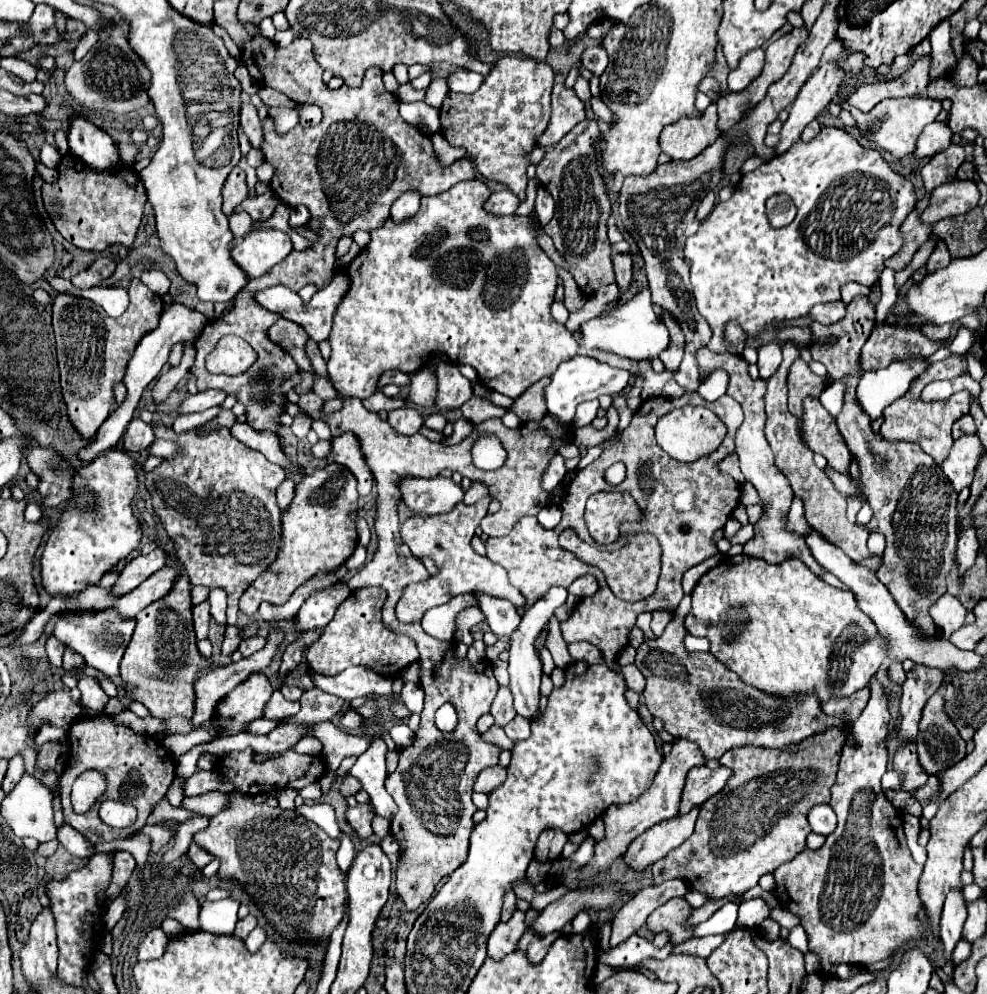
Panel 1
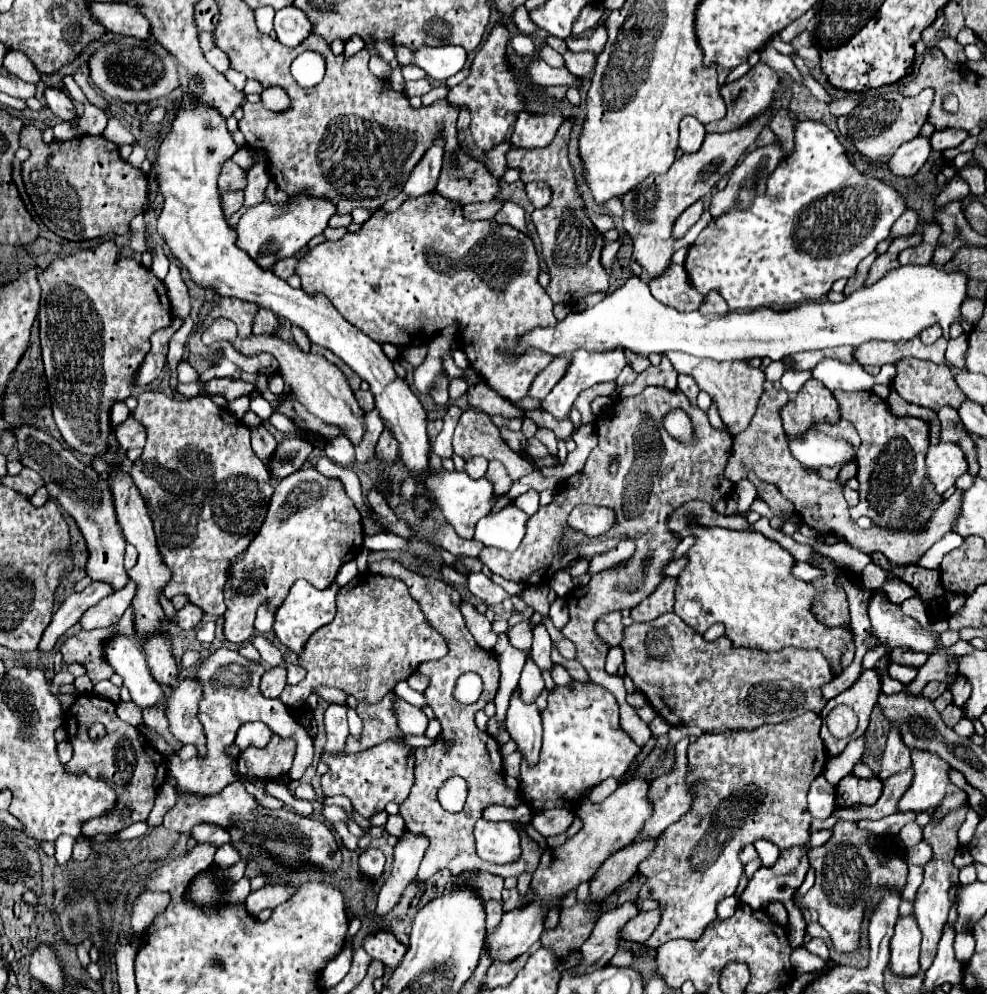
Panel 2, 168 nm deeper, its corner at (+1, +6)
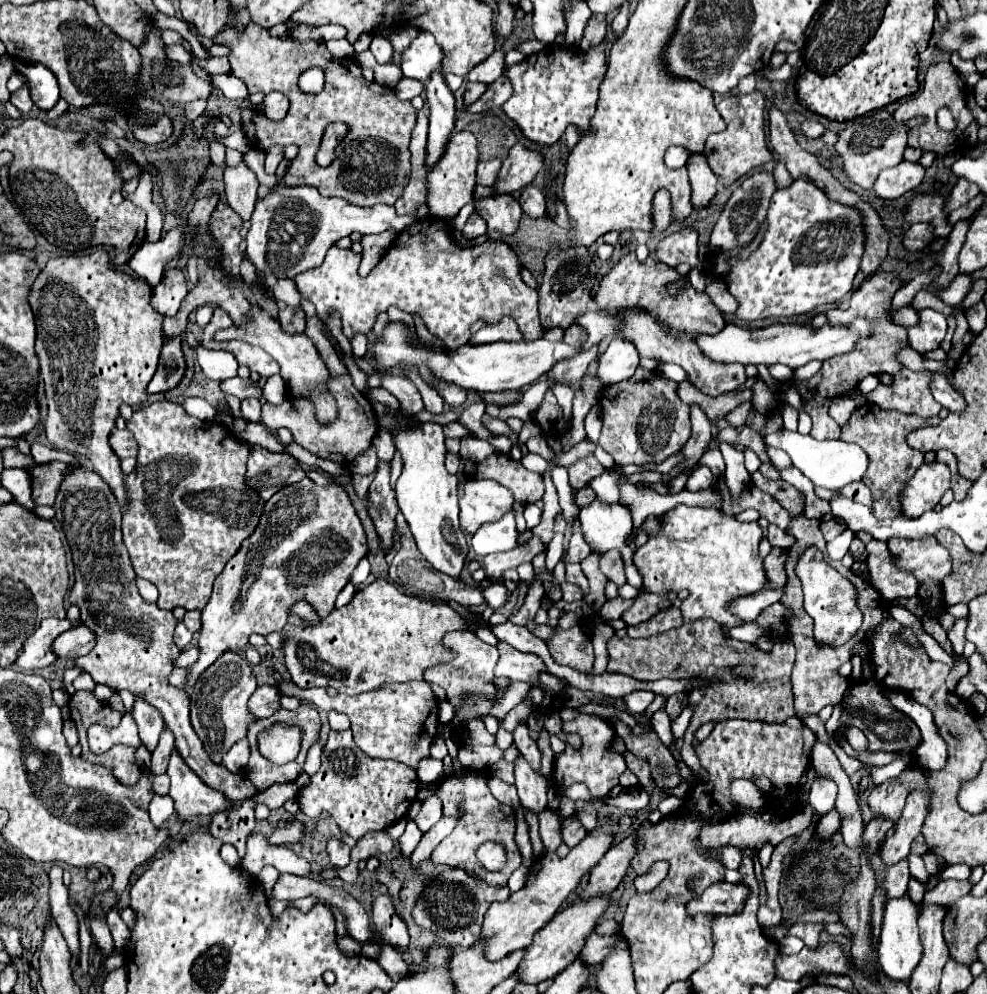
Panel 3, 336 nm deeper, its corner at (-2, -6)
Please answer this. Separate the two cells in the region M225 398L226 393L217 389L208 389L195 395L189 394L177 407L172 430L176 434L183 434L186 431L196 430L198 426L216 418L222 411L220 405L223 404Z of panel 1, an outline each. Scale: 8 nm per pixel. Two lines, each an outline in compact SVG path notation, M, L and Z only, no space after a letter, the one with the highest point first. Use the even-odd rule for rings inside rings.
M208 389L205 392L198 392L195 395L189 394L186 399L177 407L176 416L190 413L200 413L207 409L220 406L226 398L226 393L217 389Z
M217 406L200 413L176 416L175 422L171 428L176 434L183 434L186 433L186 431L196 430L198 426L204 425L207 421L216 418L220 411L222 411L220 406Z

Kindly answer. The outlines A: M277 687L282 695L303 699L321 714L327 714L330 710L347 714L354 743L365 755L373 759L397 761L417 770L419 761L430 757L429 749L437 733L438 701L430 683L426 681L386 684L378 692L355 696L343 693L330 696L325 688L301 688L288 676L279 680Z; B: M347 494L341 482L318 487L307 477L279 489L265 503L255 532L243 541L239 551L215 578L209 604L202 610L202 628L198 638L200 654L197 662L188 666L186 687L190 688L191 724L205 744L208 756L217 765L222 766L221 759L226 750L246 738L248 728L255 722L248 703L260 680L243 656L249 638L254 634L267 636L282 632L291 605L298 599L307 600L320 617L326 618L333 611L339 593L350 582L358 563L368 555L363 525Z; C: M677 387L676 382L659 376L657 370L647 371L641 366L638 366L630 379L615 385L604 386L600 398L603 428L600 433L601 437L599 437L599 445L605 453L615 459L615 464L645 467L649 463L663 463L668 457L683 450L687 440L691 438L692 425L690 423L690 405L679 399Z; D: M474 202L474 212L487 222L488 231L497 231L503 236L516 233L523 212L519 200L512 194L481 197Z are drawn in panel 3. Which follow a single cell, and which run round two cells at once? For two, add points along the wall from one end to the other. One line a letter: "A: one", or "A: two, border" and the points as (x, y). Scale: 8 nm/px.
A: one
B: two, border (242, 653), (226, 650), (189, 687)
C: one
D: one

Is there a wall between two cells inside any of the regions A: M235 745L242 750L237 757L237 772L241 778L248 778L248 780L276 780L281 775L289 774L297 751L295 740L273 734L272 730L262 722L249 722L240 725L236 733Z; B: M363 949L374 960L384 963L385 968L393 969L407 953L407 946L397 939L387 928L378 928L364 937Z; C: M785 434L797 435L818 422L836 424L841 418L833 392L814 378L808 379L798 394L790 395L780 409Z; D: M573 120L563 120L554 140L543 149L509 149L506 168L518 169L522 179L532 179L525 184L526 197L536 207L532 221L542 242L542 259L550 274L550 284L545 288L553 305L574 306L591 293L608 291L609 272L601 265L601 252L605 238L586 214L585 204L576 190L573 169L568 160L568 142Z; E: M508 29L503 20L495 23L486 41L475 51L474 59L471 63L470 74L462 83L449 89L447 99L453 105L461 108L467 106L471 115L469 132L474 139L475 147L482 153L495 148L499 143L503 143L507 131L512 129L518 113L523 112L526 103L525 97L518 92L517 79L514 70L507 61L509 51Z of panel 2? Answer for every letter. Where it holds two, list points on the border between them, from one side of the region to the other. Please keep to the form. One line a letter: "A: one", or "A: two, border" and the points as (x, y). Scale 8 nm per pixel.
A: two, border (272, 733), (263, 746), (251, 745), (242, 750)
B: one
C: one
D: two, border (531, 182), (543, 181), (551, 192), (550, 200), (541, 208), (536, 209)
E: one

